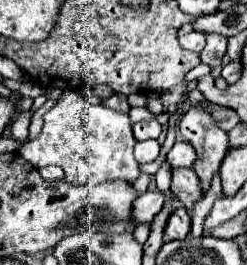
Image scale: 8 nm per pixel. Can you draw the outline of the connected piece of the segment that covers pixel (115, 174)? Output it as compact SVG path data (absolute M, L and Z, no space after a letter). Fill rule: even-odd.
M65 91L57 105L45 113L45 125L39 137L19 147L19 155L35 168L59 165L65 171L65 181L71 185L99 185L105 181L129 181L139 177L139 163L133 157L135 137L129 115L91 105L77 91Z

